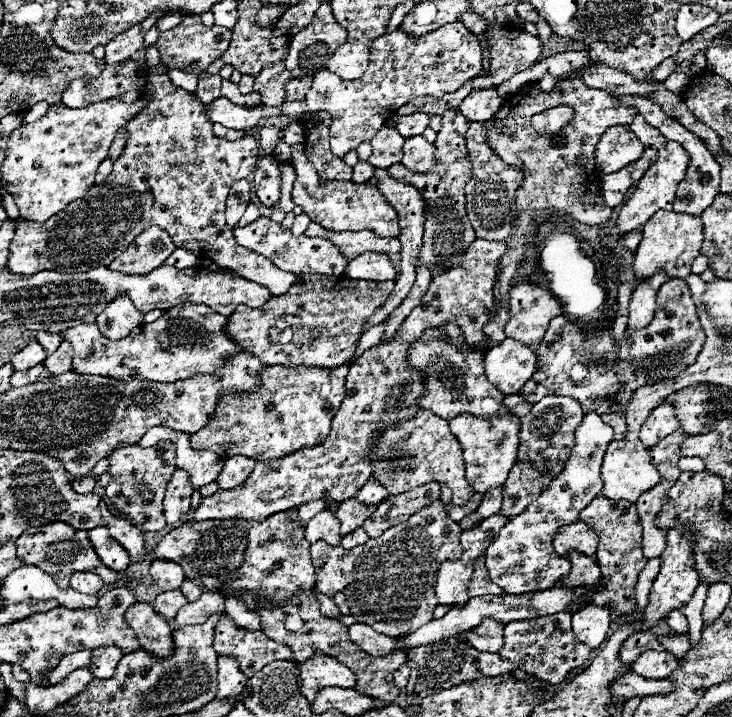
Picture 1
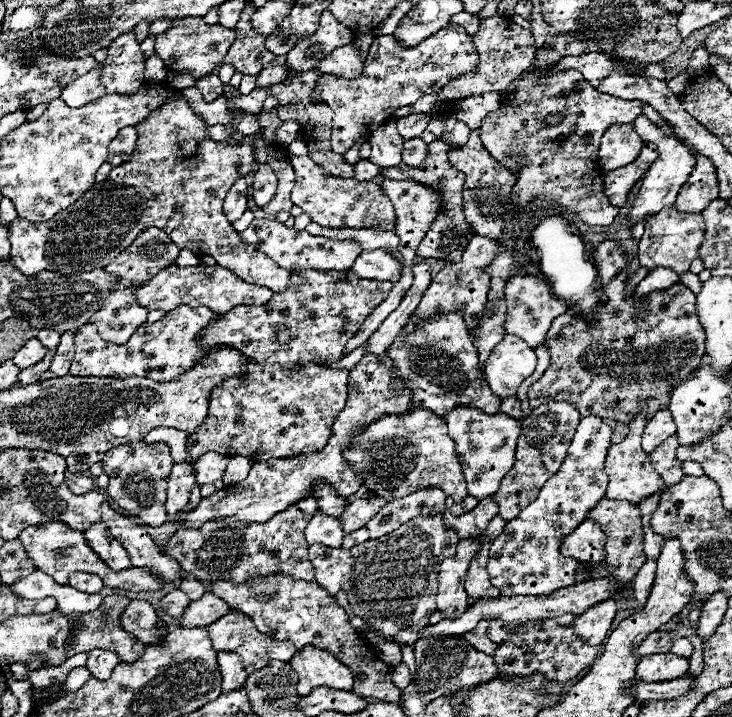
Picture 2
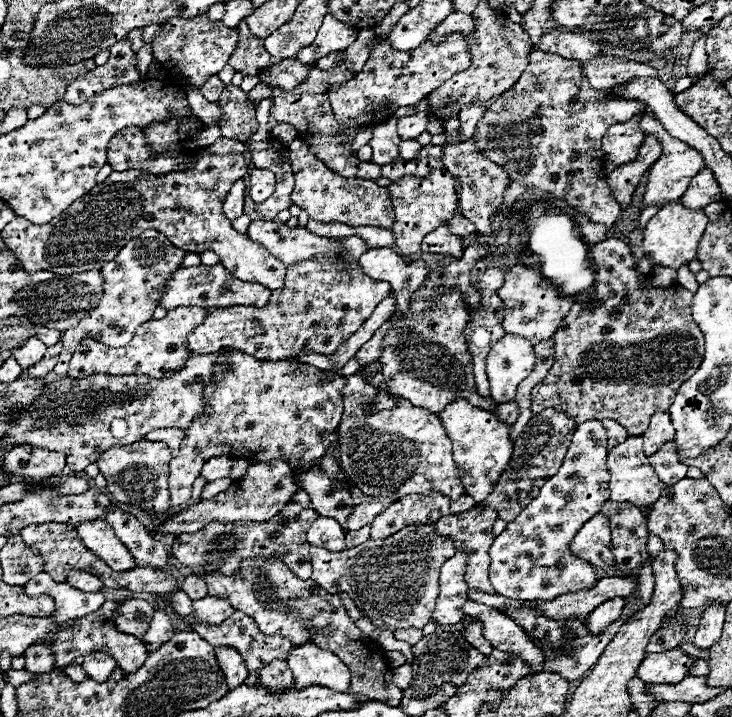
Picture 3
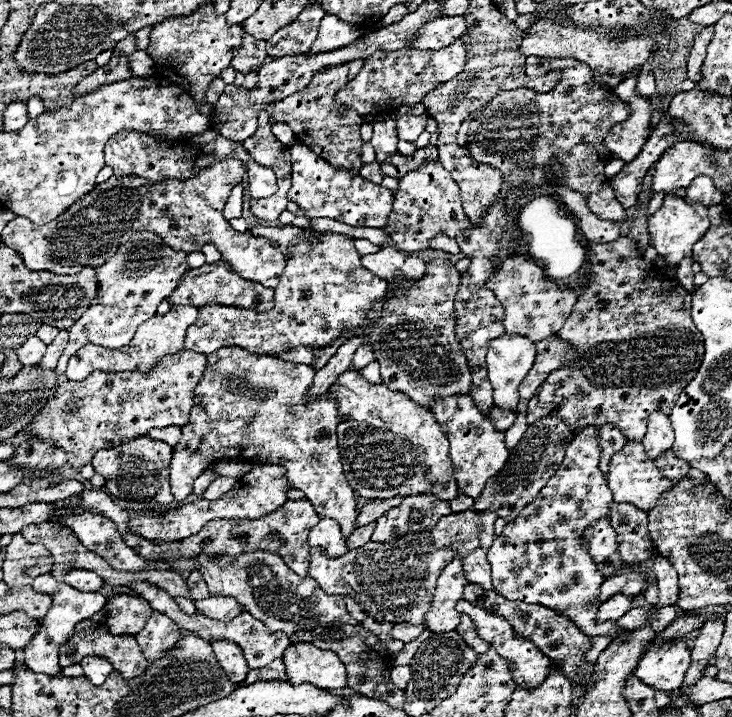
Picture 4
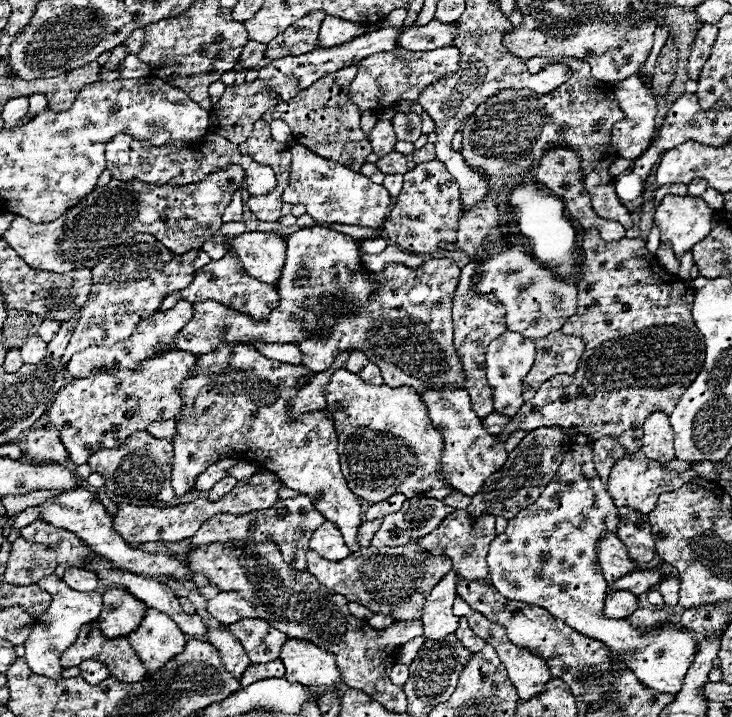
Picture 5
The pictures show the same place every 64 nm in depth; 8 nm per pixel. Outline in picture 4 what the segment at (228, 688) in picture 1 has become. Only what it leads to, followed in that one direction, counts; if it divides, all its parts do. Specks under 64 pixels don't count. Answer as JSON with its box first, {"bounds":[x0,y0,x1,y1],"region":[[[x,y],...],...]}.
{"bounds":[212,640,250,686],"region":[[[212,640],[212,648],[214,648],[214,654],[218,656],[218,664],[230,676],[232,684],[240,686],[250,668],[248,668],[248,662],[246,662],[242,650],[238,648],[238,644],[234,644],[230,640]]]}

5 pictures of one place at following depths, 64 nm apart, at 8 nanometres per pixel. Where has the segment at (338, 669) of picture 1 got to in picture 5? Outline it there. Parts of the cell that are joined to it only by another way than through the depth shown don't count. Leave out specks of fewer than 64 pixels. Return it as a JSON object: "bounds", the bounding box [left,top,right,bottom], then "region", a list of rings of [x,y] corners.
{"bounds":[280,638,340,686],"region":[[[288,638],[280,650],[280,660],[286,666],[286,680],[290,682],[296,682],[302,686],[336,686],[340,682],[340,672],[336,668],[334,656],[312,642],[306,642],[300,638]]]}

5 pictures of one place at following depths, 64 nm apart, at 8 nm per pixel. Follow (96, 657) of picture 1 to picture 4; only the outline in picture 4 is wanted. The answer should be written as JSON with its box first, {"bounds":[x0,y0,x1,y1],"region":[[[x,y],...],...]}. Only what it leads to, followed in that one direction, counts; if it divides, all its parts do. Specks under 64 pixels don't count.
{"bounds":[80,656,112,686],"region":[[[90,656],[90,658],[82,658],[80,664],[82,664],[82,668],[84,668],[84,676],[86,676],[94,686],[102,684],[102,682],[110,676],[110,672],[112,672],[108,660],[94,658],[94,656]]]}

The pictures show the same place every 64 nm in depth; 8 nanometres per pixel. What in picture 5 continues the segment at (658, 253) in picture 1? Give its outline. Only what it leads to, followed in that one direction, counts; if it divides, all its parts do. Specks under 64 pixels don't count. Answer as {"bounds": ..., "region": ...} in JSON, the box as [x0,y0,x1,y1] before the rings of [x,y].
{"bounds":[654,194,714,258],"region":[[[666,194],[656,208],[654,220],[662,234],[660,240],[668,242],[674,248],[676,258],[680,258],[682,252],[692,250],[694,244],[710,234],[712,214],[714,210],[704,200],[688,194]]]}

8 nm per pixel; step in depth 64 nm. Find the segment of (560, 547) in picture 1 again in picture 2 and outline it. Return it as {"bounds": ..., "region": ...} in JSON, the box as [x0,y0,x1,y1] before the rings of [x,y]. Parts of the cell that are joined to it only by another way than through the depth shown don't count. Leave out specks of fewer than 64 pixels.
{"bounds":[562,520,606,566],"region":[[[584,520],[566,540],[562,542],[562,552],[580,562],[604,566],[606,562],[606,534],[594,520]]]}

